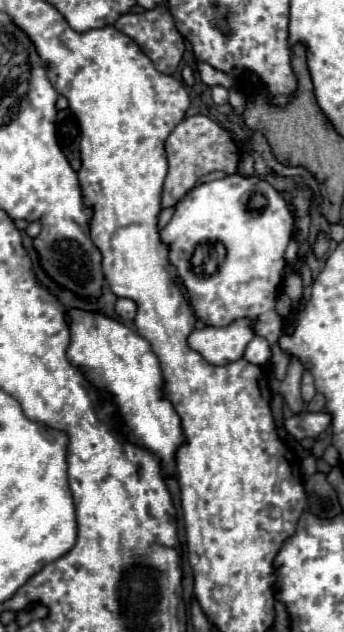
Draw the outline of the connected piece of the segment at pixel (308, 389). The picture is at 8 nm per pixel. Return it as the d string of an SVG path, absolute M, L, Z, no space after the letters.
M309 370L303 372L303 384L301 384L301 394L303 394L303 400L309 402L313 396L315 396L315 386L313 386L313 376Z

